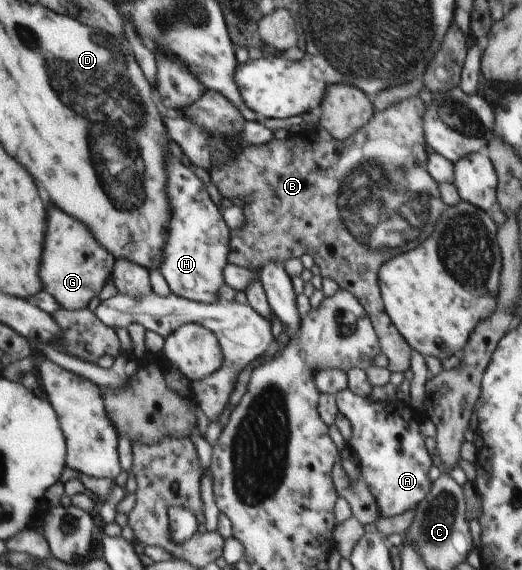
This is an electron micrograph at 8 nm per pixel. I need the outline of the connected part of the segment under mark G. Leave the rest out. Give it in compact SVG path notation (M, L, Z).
M56 208L50 210L40 278L43 290L51 294L62 308L92 307L103 286L111 280L114 265L115 258L96 238L92 238L89 228Z

